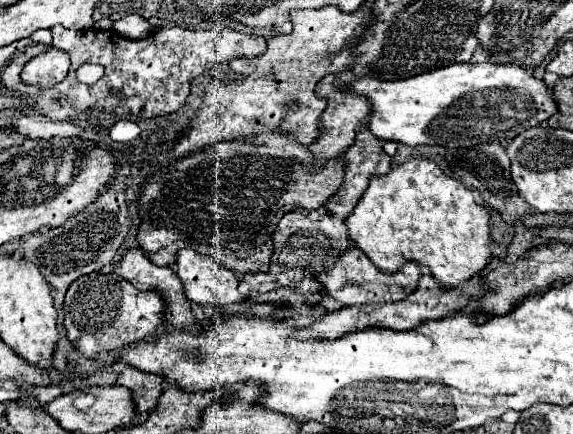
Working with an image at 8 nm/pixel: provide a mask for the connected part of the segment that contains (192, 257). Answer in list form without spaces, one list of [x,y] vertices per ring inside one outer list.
[[[190,248],[178,252],[176,276],[184,282],[186,296],[202,306],[228,306],[242,302],[238,278],[234,272],[218,266],[214,258],[206,258]]]

